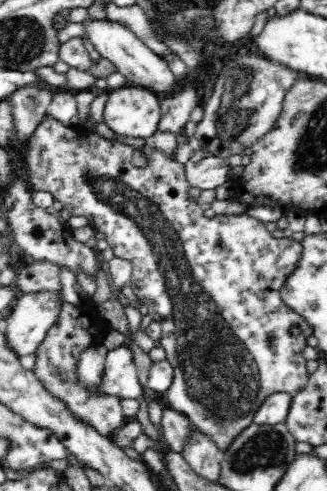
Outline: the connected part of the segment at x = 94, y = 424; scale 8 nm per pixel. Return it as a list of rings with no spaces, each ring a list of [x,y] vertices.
[[[65,303],[61,305],[61,313],[58,313],[54,318],[53,325],[49,327],[49,331],[46,332],[45,339],[38,346],[35,353],[35,365],[33,365],[33,376],[37,377],[37,380],[41,382],[41,387],[45,388],[45,391],[49,392],[49,395],[61,400],[63,406],[69,415],[73,416],[73,419],[78,423],[83,423],[86,427],[93,429],[93,431],[101,434],[105,438],[113,437],[118,430],[121,430],[127,423],[128,418],[122,412],[121,404],[119,404],[119,397],[115,395],[106,395],[101,388],[96,385],[87,386],[83,380],[81,380],[79,374],[79,361],[81,353],[85,353],[87,349],[93,343],[93,317],[83,313],[83,307],[77,307],[77,305],[71,305],[71,303]]]

